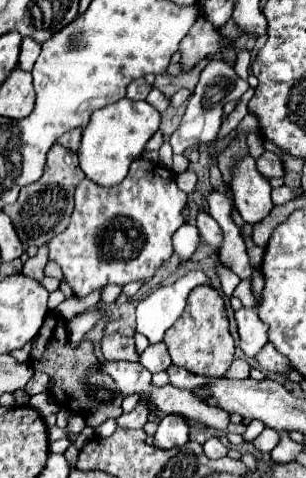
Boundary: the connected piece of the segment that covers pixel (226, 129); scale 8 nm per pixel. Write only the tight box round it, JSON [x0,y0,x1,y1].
[216,88,255,141]

